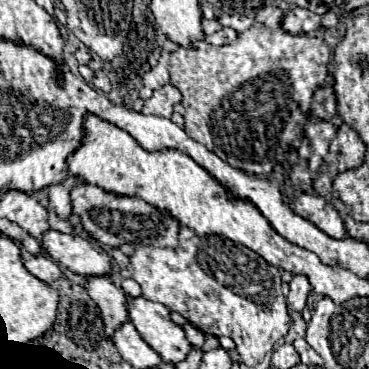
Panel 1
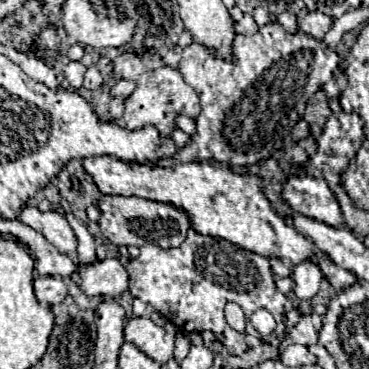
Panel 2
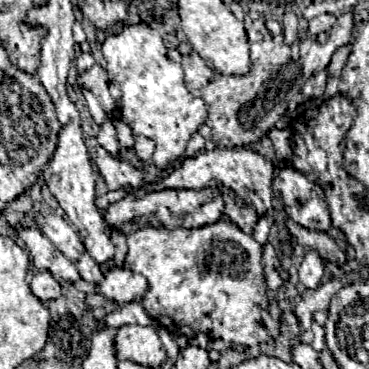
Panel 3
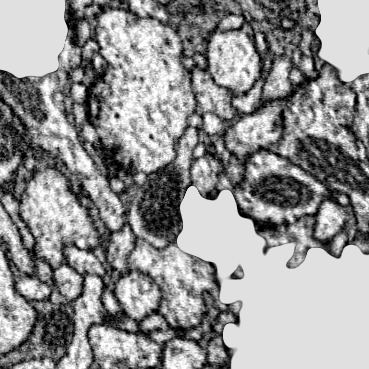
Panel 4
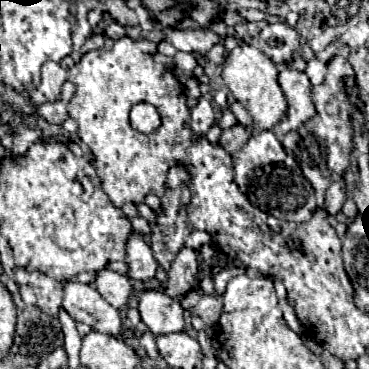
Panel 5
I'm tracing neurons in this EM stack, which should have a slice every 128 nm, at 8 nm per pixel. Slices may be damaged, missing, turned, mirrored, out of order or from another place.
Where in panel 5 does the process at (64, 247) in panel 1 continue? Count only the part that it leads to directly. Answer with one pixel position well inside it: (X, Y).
(162, 315)

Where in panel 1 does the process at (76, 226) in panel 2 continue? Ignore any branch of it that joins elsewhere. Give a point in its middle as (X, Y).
(59, 198)

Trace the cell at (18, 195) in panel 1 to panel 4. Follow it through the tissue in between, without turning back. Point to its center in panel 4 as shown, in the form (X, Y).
(86, 263)

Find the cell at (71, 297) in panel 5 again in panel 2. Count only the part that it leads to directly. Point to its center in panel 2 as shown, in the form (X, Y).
(49, 259)

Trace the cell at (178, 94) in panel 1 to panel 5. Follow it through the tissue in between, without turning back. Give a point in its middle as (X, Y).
(307, 257)

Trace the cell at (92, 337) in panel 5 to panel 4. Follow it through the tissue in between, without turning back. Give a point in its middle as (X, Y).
(113, 351)

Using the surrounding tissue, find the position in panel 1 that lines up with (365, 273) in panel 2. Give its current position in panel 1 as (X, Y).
(358, 276)

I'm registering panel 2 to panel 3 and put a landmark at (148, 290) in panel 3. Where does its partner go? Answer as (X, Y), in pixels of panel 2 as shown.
(153, 289)

